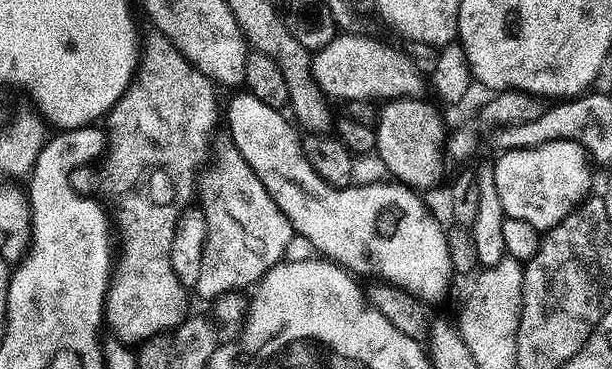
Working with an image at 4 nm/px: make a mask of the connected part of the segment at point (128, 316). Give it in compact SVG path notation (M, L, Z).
M157 31L151 33L151 37L146 41L146 46L144 46L143 49L141 46L140 56L136 61L136 76L131 80L130 84L126 86L125 93L123 93L121 99L115 103L106 116L106 123L108 123L107 152L103 155L99 163L94 165L85 165L84 163L75 166L75 169L70 174L70 185L78 193L81 193L82 196L94 197L102 195L108 201L108 203L106 202L106 205L115 234L117 235L117 238L118 235L120 237L122 254L120 254L119 257L117 254L116 260L113 262L112 272L106 287L104 321L108 326L108 329L110 325L109 332L113 334L113 336L117 337L119 341L130 347L137 346L139 343L152 339L153 337L161 337L169 334L171 331L177 329L188 316L188 310L186 310L186 295L188 295L188 289L182 285L180 279L178 279L177 275L174 274L174 264L171 259L171 247L180 210L191 202L194 195L194 188L196 185L196 165L198 163L195 157L202 156L205 151L207 154L208 145L206 149L206 141L210 135L210 131L216 123L217 117L218 120L220 117L220 109L218 113L216 95L214 93L215 86L212 84L210 78L202 76L202 74L199 73L181 53L179 53L177 47L174 46L169 39L163 37L162 34Z

